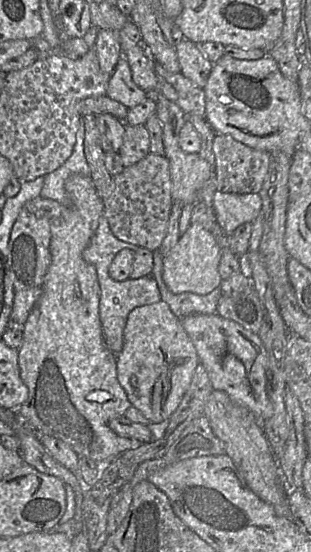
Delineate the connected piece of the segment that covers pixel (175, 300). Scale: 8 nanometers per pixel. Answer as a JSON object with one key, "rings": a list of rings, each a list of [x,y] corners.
{"rings":[[[154,251],[154,267],[151,275],[158,283],[161,300],[169,305],[171,311],[179,319],[192,314],[217,313],[217,305],[222,295],[220,287],[206,295],[192,292],[172,293],[162,278],[163,257],[159,251]]]}

